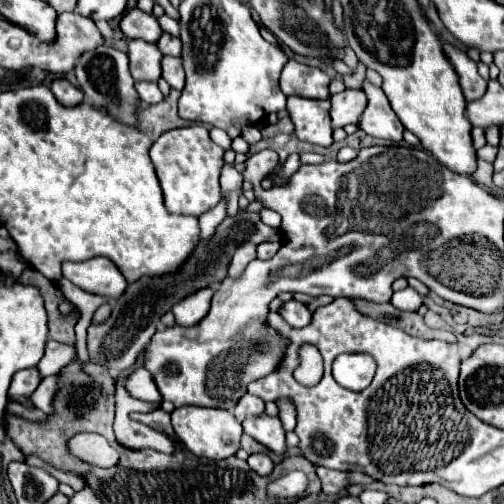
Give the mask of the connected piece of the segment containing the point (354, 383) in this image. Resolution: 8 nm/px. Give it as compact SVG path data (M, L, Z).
M366 353L341 354L332 365L332 375L337 383L353 391L363 391L371 383L375 371L376 363Z

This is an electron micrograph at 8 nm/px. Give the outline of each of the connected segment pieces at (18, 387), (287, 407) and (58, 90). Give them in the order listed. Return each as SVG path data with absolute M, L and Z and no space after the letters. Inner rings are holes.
M35 367L17 371L13 375L13 381L11 381L11 387L9 387L9 397L23 403L23 405L31 405L29 395L33 393L33 387L39 385L39 381L41 381L41 377L39 377L39 371Z
M283 397L283 399L277 401L277 407L279 407L279 419L281 419L283 427L287 431L293 431L295 429L295 417L297 417L297 409L295 409L293 401Z
M61 77L61 79L53 79L49 87L51 87L53 95L57 97L57 101L63 103L63 105L67 105L67 107L79 105L79 103L85 99L85 95L81 93L81 89L75 87L71 81L67 81L65 77Z

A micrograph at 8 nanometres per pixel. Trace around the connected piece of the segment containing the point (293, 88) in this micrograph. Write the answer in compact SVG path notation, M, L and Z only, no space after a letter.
M289 59L281 73L281 91L285 95L299 95L311 99L329 99L329 77L317 69Z

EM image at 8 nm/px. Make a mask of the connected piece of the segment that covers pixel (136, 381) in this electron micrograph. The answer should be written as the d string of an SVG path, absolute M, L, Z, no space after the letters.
M137 369L125 383L127 391L137 397L137 399L143 399L143 401L149 401L149 403L161 403L163 397L153 381L153 375L147 371L147 369Z

